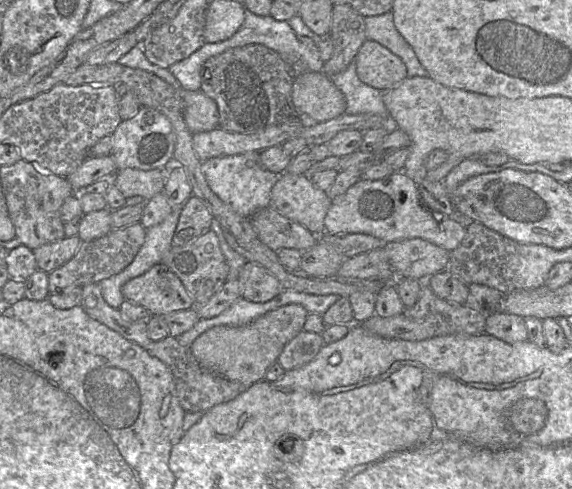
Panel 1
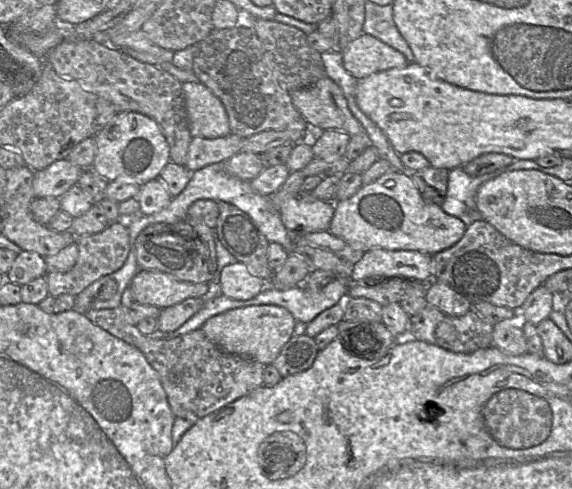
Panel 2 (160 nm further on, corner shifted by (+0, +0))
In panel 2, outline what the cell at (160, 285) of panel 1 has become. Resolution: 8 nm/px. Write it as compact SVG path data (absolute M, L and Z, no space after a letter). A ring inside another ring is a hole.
M143 269L135 274L130 288L136 302L165 308L188 298L209 297L212 282L192 283L179 280L160 270Z

